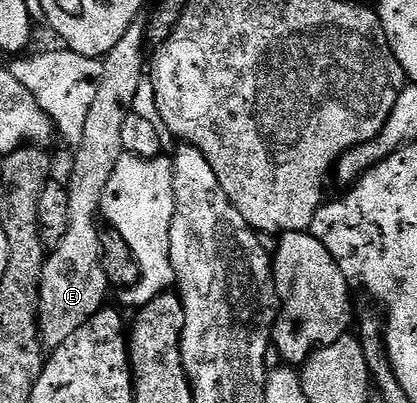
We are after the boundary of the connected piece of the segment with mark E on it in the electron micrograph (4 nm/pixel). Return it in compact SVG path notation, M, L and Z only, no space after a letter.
M143 18L132 22L130 29L122 33L122 41L110 49L110 53L102 59L102 77L96 83L94 101L90 105L90 114L86 116L86 129L82 129L82 139L75 148L76 160L72 163L72 180L67 180L66 186L70 197L70 229L66 229L66 237L57 247L51 248L50 254L45 258L44 268L40 274L40 341L45 348L54 349L71 337L73 333L86 321L90 321L105 306L104 294L110 291L110 284L104 266L102 265L103 249L100 247L101 224L96 218L101 218L103 194L106 185L110 182L111 174L118 161L126 154L122 145L122 124L126 117L133 114L135 103L140 99L140 86L146 77L146 23Z

